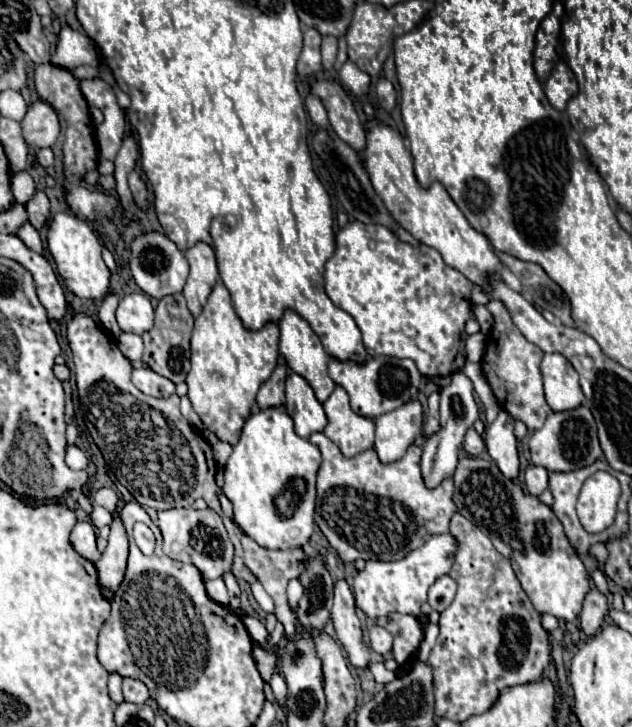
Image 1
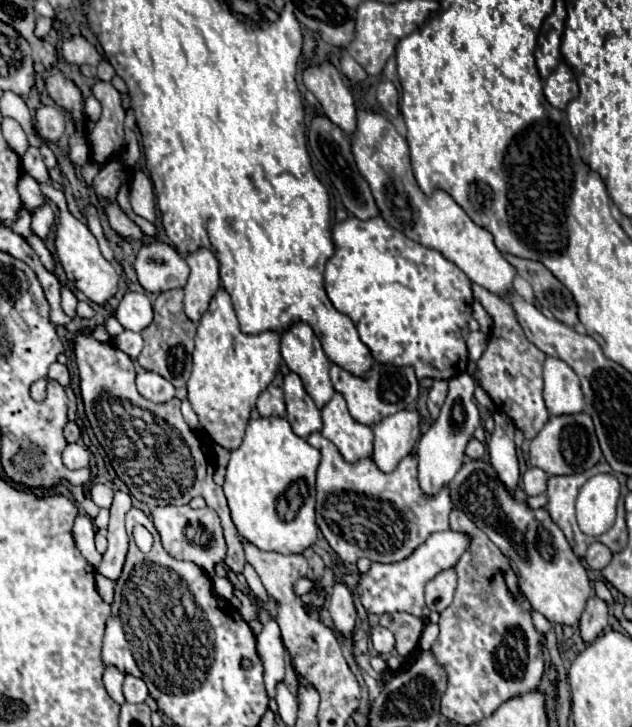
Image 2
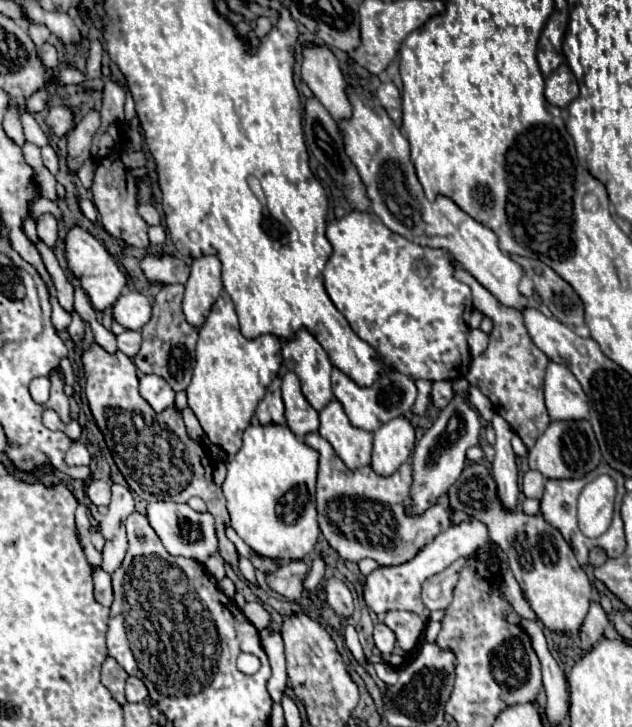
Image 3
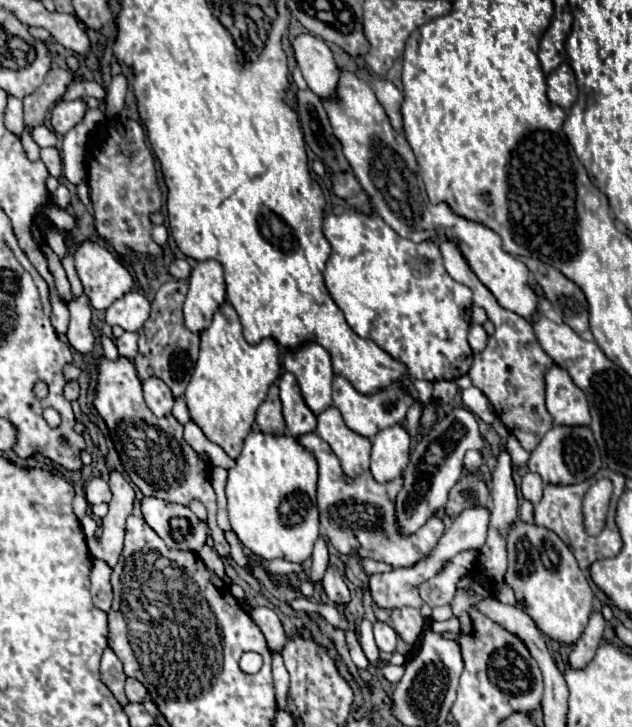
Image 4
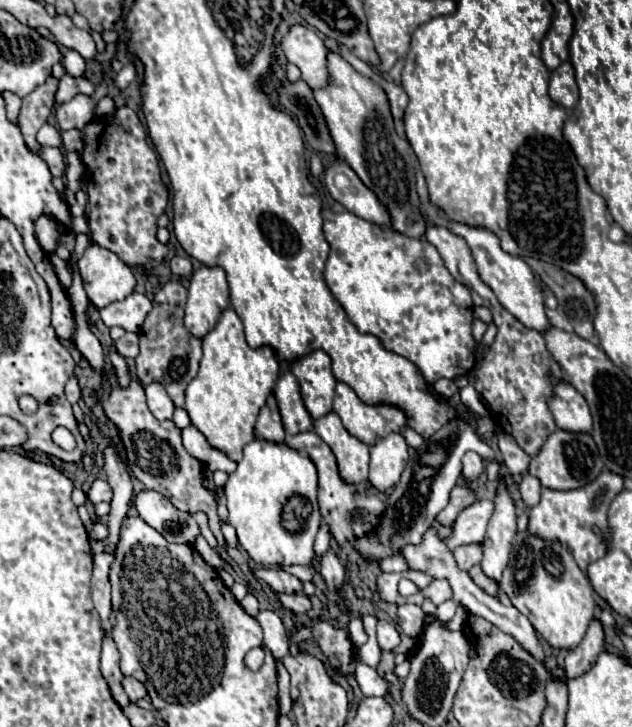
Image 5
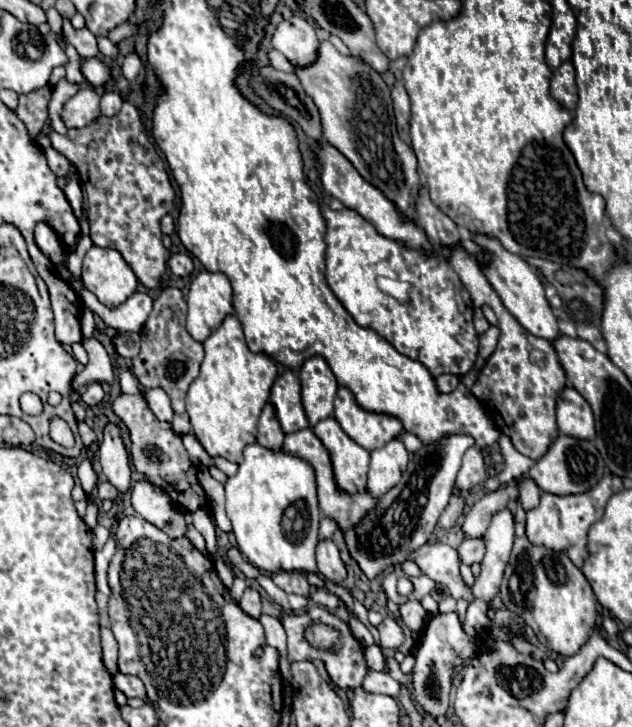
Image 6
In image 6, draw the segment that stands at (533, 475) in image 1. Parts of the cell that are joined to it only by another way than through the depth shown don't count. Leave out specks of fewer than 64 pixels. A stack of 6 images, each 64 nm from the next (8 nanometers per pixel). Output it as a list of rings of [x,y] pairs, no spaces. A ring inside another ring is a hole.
[[[526,478],[520,484],[520,504],[522,504],[524,510],[530,510],[538,502],[540,502],[540,488],[538,488],[538,484],[532,478]]]

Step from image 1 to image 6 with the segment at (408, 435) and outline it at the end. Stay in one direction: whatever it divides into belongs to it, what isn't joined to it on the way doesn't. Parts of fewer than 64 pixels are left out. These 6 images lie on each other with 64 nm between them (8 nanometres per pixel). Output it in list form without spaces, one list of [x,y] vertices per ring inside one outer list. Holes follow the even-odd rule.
[[[392,438],[382,448],[370,452],[370,472],[368,472],[368,492],[372,496],[382,496],[400,482],[400,476],[410,460],[408,450],[400,438]]]

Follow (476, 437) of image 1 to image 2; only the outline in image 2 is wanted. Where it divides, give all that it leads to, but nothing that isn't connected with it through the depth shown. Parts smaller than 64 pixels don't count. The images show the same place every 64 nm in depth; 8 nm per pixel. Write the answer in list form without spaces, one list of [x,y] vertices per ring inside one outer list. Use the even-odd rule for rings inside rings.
[[[472,438],[470,444],[466,446],[466,456],[468,458],[482,458],[484,452],[486,452],[486,446],[480,440],[476,440],[476,438]]]

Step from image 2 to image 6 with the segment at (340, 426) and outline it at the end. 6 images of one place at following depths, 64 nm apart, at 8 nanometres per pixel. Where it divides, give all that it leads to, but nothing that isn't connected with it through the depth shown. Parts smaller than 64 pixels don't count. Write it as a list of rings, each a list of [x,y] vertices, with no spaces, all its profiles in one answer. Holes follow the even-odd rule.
[[[334,416],[320,420],[320,424],[316,424],[312,430],[330,452],[338,488],[344,492],[364,490],[366,488],[368,462],[370,462],[368,450],[362,448],[360,444],[356,444],[340,428],[340,424]]]

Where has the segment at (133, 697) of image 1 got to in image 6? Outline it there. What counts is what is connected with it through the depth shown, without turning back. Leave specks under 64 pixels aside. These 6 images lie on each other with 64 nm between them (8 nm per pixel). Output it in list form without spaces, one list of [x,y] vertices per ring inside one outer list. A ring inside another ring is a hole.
[[[116,674],[114,676],[114,686],[118,690],[122,690],[128,698],[142,698],[146,700],[146,690],[144,690],[144,684],[138,676],[124,676],[124,674]]]

